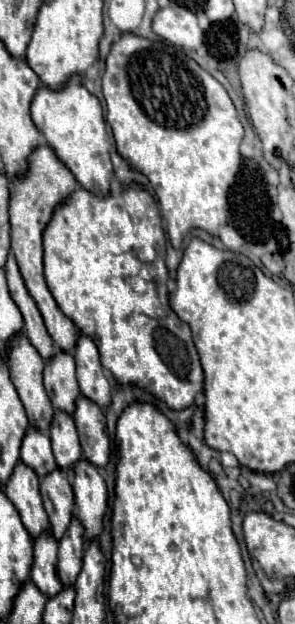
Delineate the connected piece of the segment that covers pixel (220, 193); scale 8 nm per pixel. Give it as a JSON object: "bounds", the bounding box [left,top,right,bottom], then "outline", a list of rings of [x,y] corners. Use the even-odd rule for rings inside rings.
{"bounds":[102,32,244,248],"outline":[[[128,32],[114,42],[106,58],[102,92],[108,104],[106,122],[112,126],[118,152],[148,176],[158,196],[160,214],[172,246],[180,248],[184,236],[194,228],[218,236],[218,230],[228,222],[228,192],[240,168],[238,148],[244,136],[244,128],[236,118],[236,108],[224,86],[202,70],[182,48]]]}

